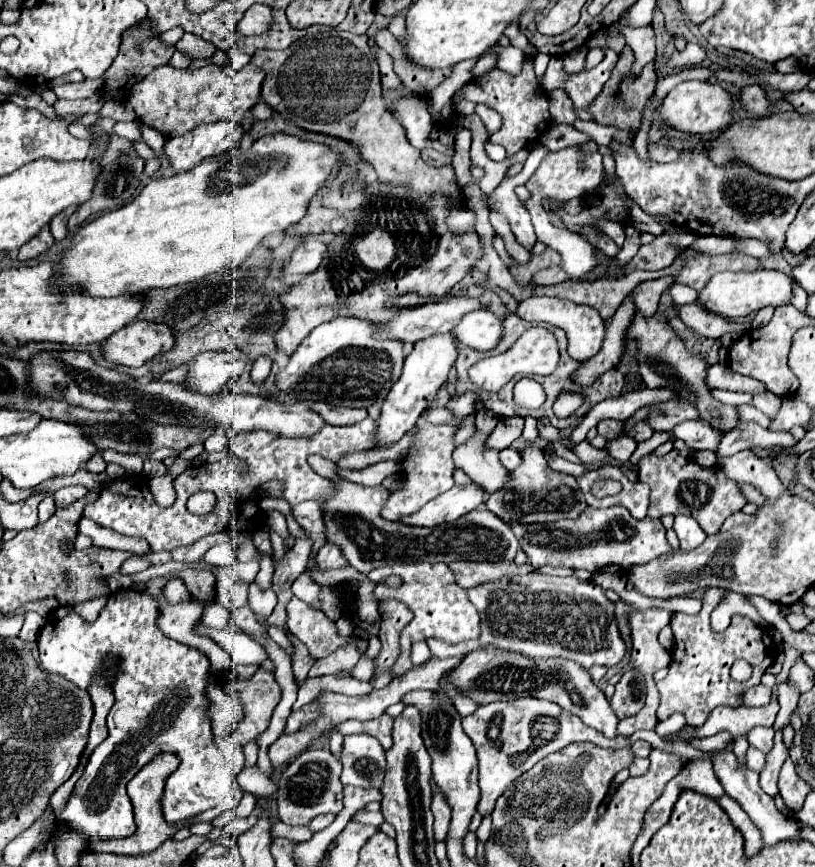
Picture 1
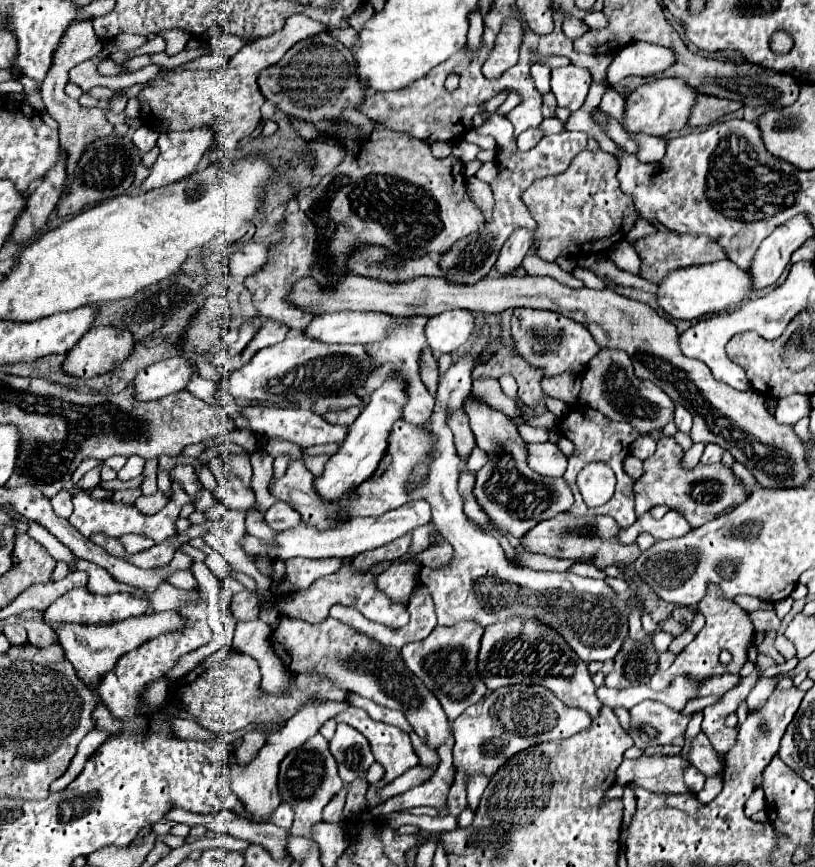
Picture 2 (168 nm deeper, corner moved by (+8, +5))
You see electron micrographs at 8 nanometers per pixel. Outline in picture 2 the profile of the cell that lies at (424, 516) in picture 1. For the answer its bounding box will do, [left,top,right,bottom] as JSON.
[241,500,431,560]

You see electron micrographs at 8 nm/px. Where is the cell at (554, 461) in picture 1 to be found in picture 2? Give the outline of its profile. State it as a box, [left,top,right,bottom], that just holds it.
[519,424,549,443]

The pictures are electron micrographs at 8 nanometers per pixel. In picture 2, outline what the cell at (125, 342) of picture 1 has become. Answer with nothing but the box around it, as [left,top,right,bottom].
[63,326,135,378]

